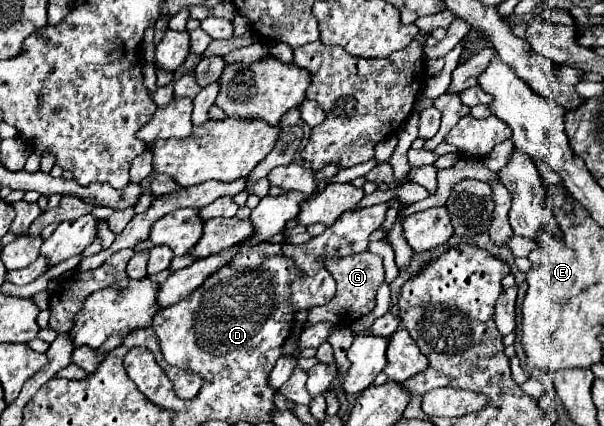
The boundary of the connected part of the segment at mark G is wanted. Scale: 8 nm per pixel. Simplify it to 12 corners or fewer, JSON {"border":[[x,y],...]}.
{"border":[[371,252],[323,258],[337,282],[309,324],[349,326],[375,308],[383,260]]}

